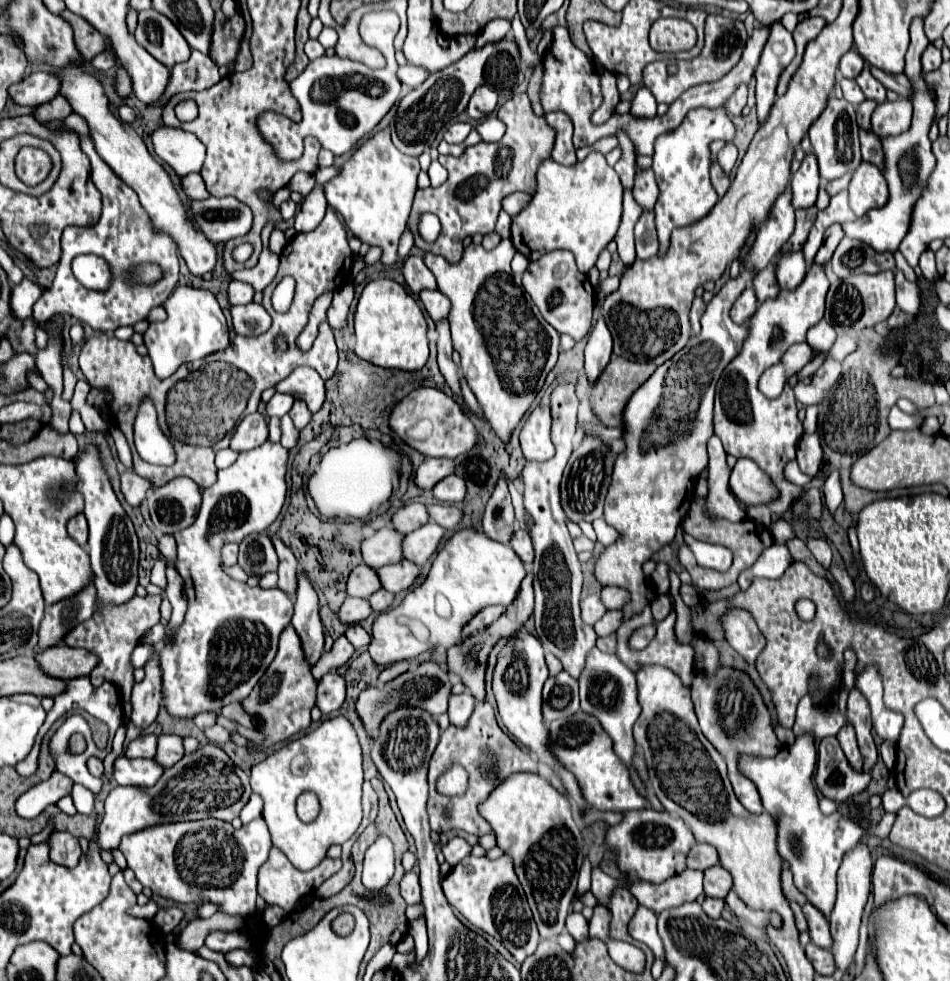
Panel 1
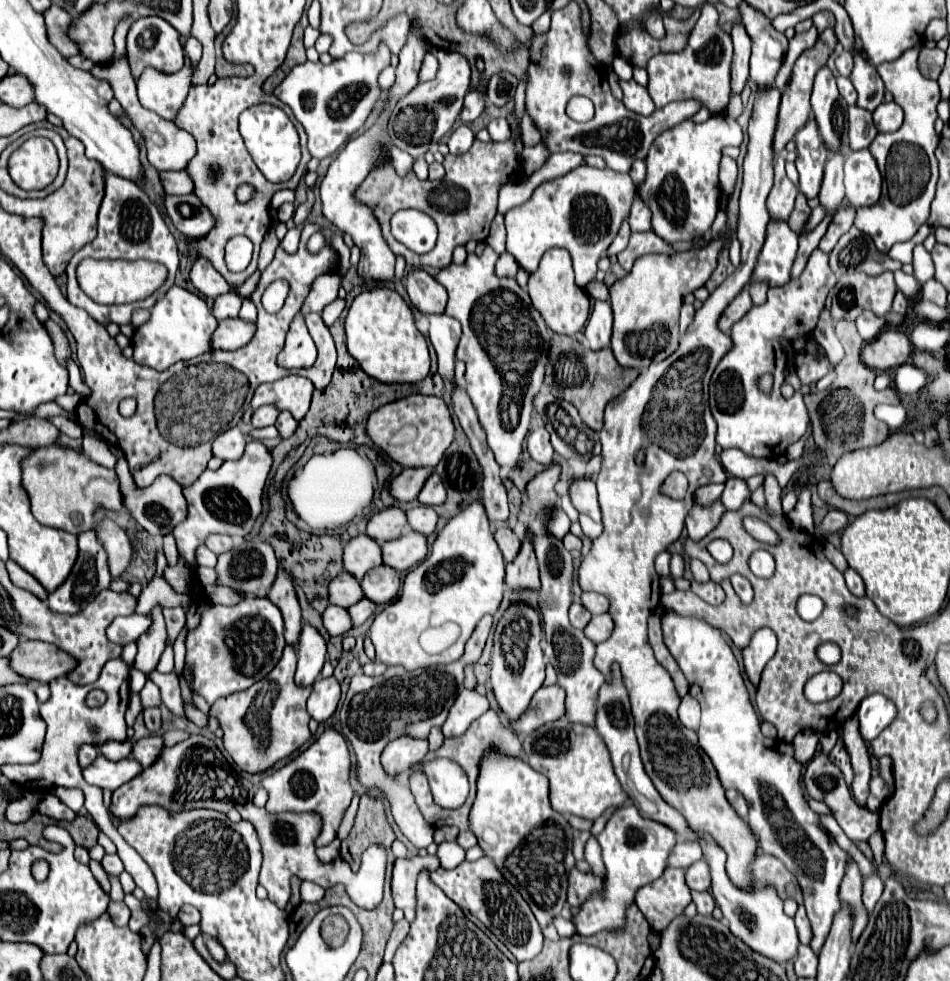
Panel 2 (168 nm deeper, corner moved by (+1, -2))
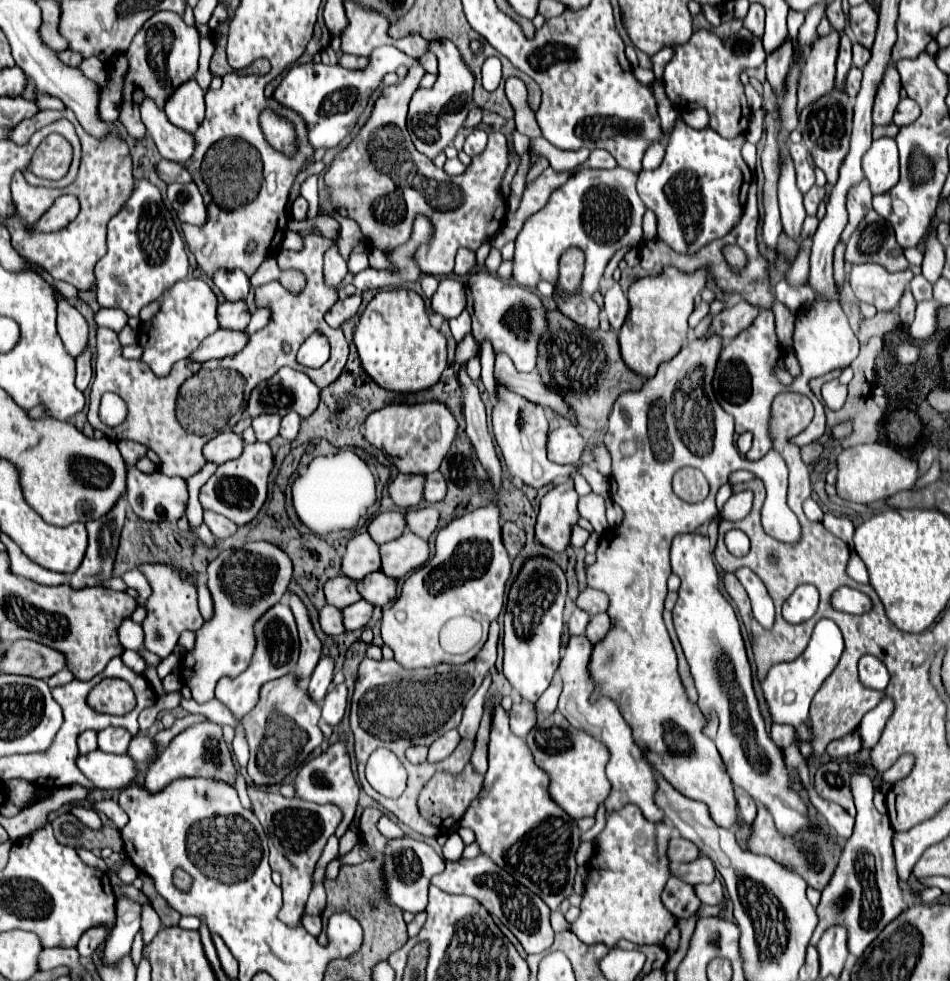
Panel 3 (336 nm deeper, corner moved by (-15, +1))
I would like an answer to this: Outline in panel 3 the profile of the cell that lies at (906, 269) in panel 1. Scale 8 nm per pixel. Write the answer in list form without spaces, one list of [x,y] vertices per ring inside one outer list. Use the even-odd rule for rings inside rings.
[[[916,275],[916,277],[910,281],[910,291],[912,291],[912,295],[914,295],[914,299],[916,299],[918,303],[932,299],[932,285],[930,285],[922,275]]]

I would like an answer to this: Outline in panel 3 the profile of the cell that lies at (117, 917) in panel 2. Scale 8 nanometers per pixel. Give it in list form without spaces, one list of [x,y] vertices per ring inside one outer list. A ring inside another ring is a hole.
[[[118,899],[116,907],[118,907],[116,925],[108,933],[102,949],[104,965],[116,965],[124,955],[130,955],[132,941],[140,931],[140,903]]]

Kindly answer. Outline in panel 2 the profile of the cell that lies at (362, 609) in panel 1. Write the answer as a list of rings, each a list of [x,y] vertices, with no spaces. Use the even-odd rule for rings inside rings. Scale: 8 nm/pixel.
[[[328,606],[322,614],[324,626],[330,636],[342,636],[352,630],[352,618],[348,618],[348,610],[340,606]]]

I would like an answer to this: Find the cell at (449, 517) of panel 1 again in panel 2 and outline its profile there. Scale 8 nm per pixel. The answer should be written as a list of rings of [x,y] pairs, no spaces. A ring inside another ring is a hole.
[[[416,506],[412,510],[406,510],[406,516],[408,516],[408,524],[410,528],[430,536],[434,534],[436,530],[436,524],[438,524],[438,514],[434,512],[434,508],[430,506]]]

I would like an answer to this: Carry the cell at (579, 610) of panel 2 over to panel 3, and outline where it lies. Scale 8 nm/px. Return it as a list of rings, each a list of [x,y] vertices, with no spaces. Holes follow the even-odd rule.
[[[574,609],[572,615],[570,615],[570,619],[568,619],[568,633],[570,635],[582,635],[584,629],[586,629],[586,625],[588,625],[588,621],[590,621],[590,615],[586,611]]]

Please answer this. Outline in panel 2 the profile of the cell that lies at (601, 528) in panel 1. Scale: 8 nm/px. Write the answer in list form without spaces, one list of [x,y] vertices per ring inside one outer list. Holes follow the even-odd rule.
[[[580,514],[580,526],[582,526],[582,532],[588,536],[588,538],[598,538],[600,536],[600,524],[590,520],[588,516]]]

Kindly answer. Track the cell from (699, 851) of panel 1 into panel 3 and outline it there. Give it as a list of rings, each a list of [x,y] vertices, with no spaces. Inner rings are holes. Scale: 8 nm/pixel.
[[[672,837],[668,843],[668,861],[672,865],[694,861],[698,857],[698,853],[700,853],[698,847],[684,837]]]

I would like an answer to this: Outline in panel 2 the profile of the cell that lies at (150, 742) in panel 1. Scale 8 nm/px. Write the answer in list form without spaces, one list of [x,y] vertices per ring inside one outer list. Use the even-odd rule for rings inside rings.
[[[124,740],[124,742],[106,742],[102,746],[98,746],[98,750],[110,758],[110,760],[122,760],[122,758],[130,758],[132,756],[132,740]]]

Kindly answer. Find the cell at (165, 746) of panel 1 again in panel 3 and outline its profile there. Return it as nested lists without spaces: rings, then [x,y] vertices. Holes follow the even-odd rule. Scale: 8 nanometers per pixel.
[[[136,735],[132,737],[132,743],[128,745],[128,755],[134,759],[134,761],[142,761],[146,763],[152,755],[154,755],[154,745],[152,745],[152,739],[150,737],[144,737],[144,735]]]

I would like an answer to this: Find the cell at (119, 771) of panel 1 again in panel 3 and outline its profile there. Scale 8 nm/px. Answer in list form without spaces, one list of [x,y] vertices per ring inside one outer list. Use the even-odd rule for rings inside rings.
[[[100,749],[88,755],[80,755],[76,759],[76,767],[80,767],[86,779],[92,781],[92,785],[98,789],[128,787],[138,777],[136,765],[128,755],[112,755]]]

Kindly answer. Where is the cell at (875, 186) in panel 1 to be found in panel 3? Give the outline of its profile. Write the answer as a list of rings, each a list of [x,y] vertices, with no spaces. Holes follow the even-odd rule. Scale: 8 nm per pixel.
[[[880,137],[872,141],[872,147],[862,159],[864,175],[870,181],[874,195],[890,191],[898,183],[898,149],[896,141],[890,137]]]

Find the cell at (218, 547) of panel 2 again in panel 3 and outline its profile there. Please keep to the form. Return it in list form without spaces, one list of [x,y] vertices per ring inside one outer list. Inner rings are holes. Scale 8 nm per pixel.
[[[204,511],[204,523],[210,527],[212,535],[218,539],[226,539],[236,533],[236,525],[230,519],[226,519],[224,515],[212,513],[212,511]]]

